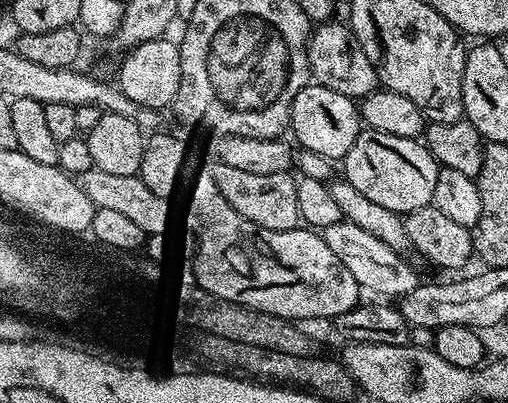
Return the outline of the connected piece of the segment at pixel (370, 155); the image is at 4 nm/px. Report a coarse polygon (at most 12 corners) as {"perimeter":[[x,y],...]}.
{"perimeter":[[364,130],[343,175],[407,214],[432,203],[440,165],[419,139]]}

